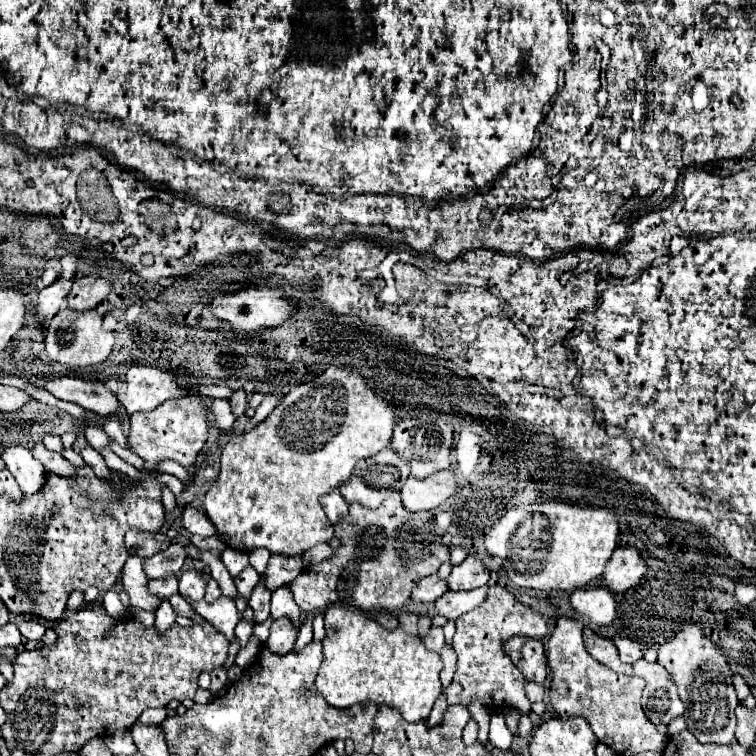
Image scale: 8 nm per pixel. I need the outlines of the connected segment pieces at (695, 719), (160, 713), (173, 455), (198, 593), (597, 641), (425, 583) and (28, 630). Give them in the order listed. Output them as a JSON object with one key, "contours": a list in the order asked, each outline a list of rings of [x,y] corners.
{"contours":[[[[683,626],[669,642],[661,644],[657,662],[669,672],[671,680],[679,688],[679,696],[685,704],[687,730],[703,744],[729,744],[735,734],[735,708],[739,698],[733,688],[733,672],[723,660],[719,648],[701,632],[699,626]]],[[[149,708],[149,710],[145,710],[145,712],[139,716],[137,722],[143,724],[143,726],[155,726],[155,724],[161,724],[165,718],[167,718],[167,710],[165,710],[165,708],[159,708],[159,710]]],[[[175,398],[167,400],[151,412],[131,414],[131,432],[129,432],[129,450],[139,454],[145,460],[143,472],[155,472],[161,460],[177,460],[181,466],[191,466],[201,452],[207,440],[207,406],[201,400]]],[[[187,570],[179,576],[179,594],[189,600],[201,600],[205,594],[205,582],[197,570]]],[[[585,626],[583,630],[583,640],[585,640],[585,648],[587,652],[601,664],[605,664],[607,668],[619,672],[619,674],[631,674],[631,664],[623,664],[619,660],[617,648],[613,644],[611,638],[603,638],[599,634],[595,634],[589,626]]],[[[431,574],[423,580],[419,580],[419,584],[415,584],[413,592],[411,592],[411,600],[413,602],[433,602],[439,596],[443,596],[447,592],[447,582],[441,580],[437,574]]],[[[25,620],[25,622],[19,622],[19,632],[27,638],[27,640],[41,640],[45,636],[45,630],[47,626],[43,622],[37,622],[37,620]]]]}

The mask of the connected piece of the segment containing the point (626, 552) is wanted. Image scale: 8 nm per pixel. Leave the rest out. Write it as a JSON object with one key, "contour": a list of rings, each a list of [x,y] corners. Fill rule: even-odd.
{"contour":[[[619,546],[615,548],[607,568],[603,572],[605,586],[615,594],[625,594],[633,588],[645,574],[647,566],[639,556],[639,550],[633,546]]]}

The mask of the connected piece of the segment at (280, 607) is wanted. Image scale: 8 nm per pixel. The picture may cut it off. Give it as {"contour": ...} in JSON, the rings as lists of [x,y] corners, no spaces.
{"contour":[[[281,586],[273,592],[273,598],[271,598],[271,618],[273,620],[281,620],[281,618],[287,618],[291,620],[295,626],[299,622],[303,622],[301,618],[301,610],[297,608],[293,596],[291,596],[291,590],[287,586]]]}

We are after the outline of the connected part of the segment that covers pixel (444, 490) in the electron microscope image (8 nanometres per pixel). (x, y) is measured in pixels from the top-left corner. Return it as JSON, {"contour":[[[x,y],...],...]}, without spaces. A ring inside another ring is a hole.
{"contour":[[[441,470],[423,480],[411,476],[401,488],[401,502],[409,512],[435,510],[443,504],[443,498],[449,498],[449,494],[453,494],[457,486],[453,480],[455,476],[449,476],[449,470]]]}

